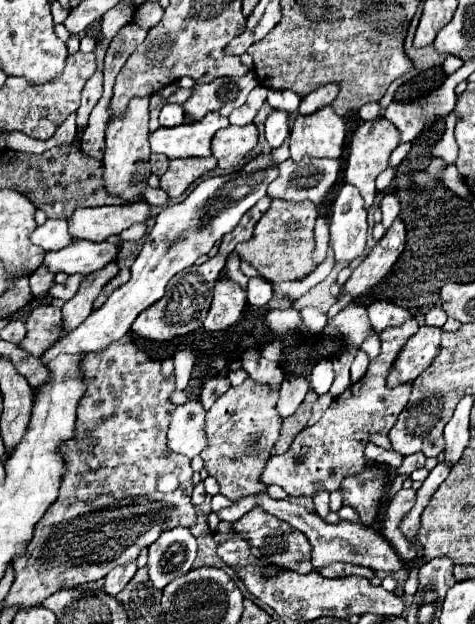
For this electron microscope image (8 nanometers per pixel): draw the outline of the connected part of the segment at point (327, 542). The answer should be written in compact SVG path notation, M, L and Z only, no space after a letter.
M222 494L212 496L212 508L214 512L228 522L236 522L240 520L240 516L248 514L252 508L260 506L264 512L288 522L290 526L298 528L300 532L306 534L310 546L312 546L312 564L314 568L322 568L330 562L342 560L342 562L352 562L358 566L368 566L372 570L380 570L380 572L398 572L402 568L406 568L406 562L396 554L396 550L392 548L392 544L388 544L388 540L384 540L384 536L380 532L374 532L372 528L364 528L362 524L356 522L338 522L338 524L328 524L324 522L316 512L308 512L304 506L292 504L288 500L274 500L268 494L258 494L258 496L244 496L240 500L230 500Z

